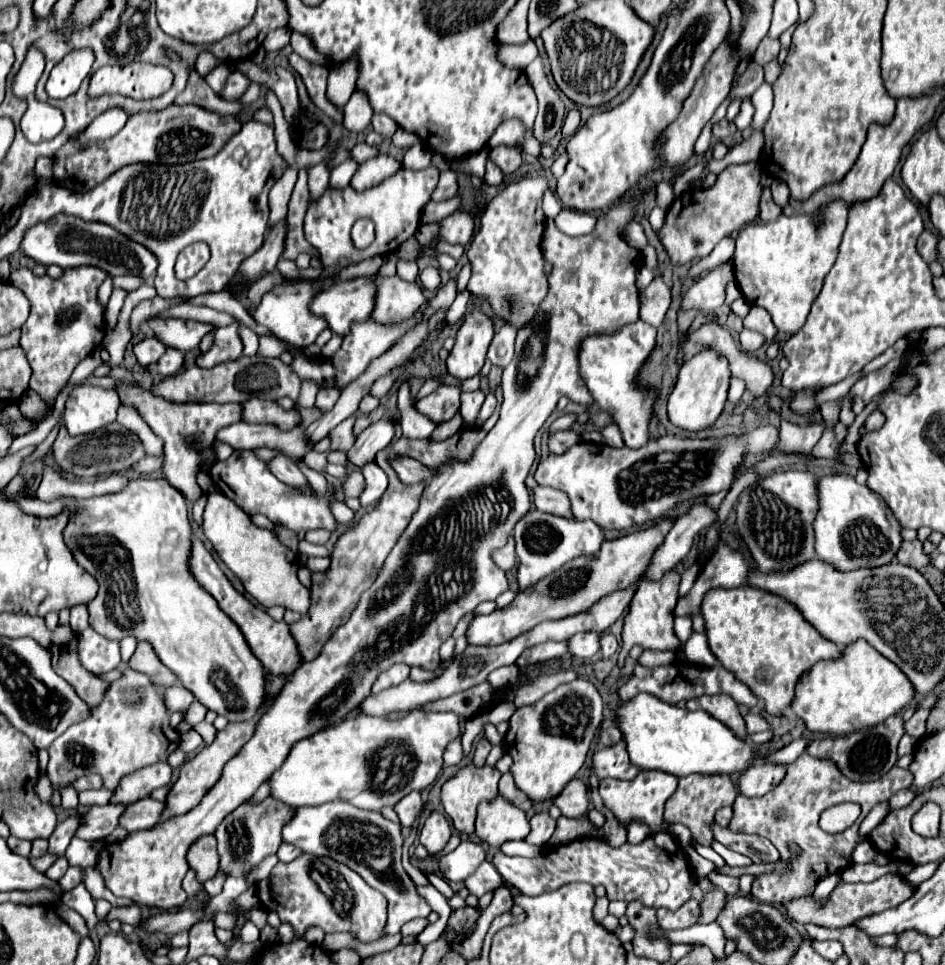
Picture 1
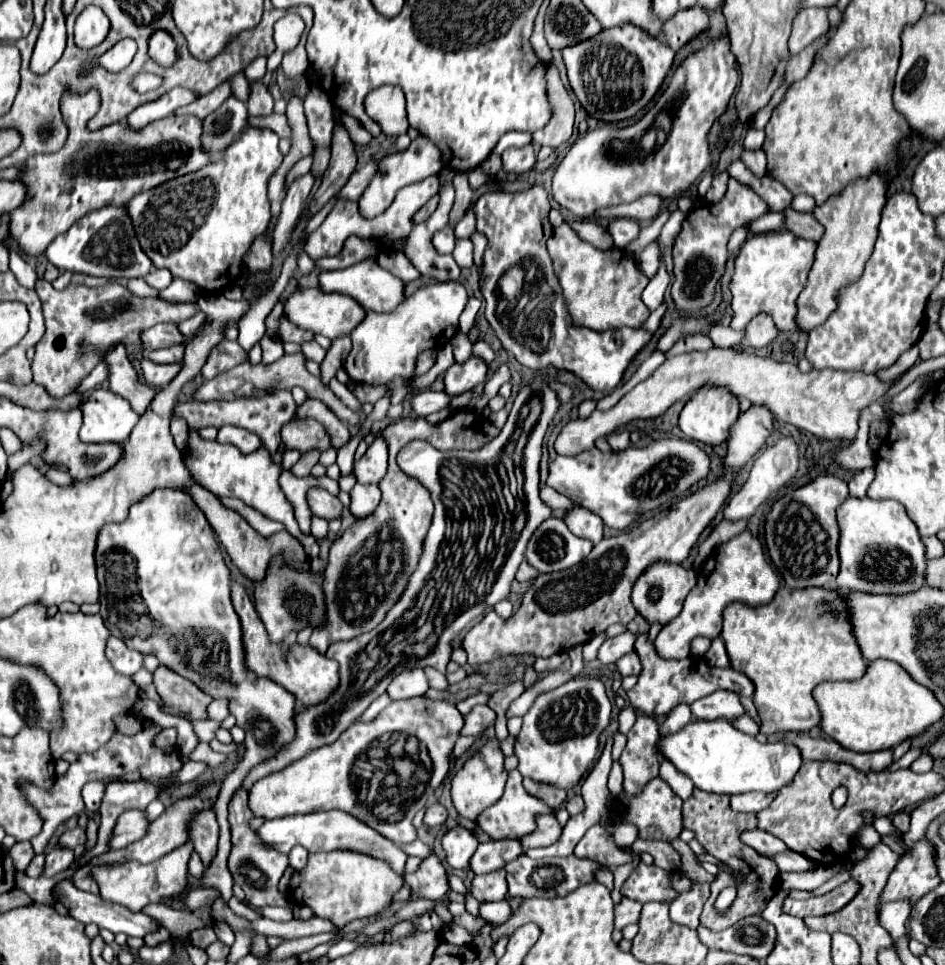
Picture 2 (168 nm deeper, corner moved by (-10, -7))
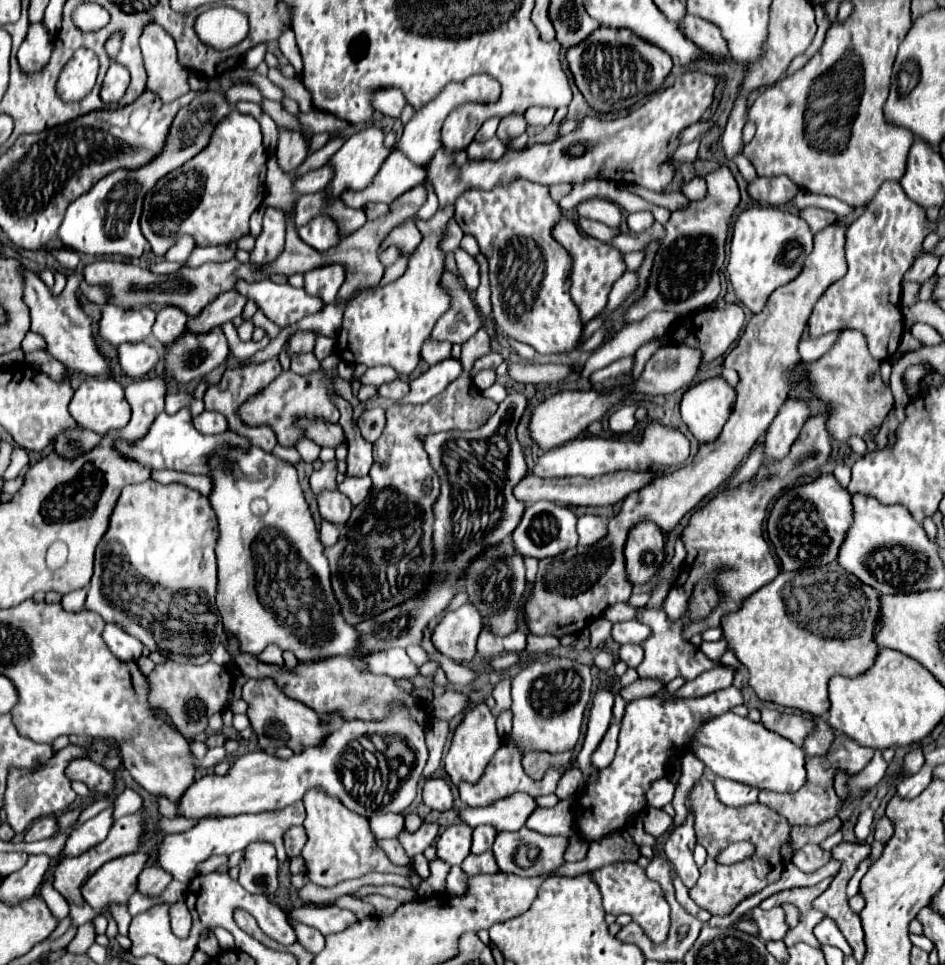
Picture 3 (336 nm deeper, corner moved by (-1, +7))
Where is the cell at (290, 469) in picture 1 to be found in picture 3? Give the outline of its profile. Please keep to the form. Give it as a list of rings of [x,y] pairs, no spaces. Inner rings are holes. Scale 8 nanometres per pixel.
[[[334,489],[334,491],[320,493],[318,509],[320,509],[320,515],[324,519],[328,519],[332,523],[338,523],[338,525],[344,525],[348,521],[348,517],[350,517],[352,503],[338,489]]]

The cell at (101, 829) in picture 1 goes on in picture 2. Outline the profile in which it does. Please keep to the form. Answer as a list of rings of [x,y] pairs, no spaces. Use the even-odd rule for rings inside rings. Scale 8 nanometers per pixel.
[[[75,827],[75,829],[67,829],[61,837],[59,837],[59,847],[65,847],[65,849],[77,849],[79,845],[85,843],[85,829],[81,827]]]

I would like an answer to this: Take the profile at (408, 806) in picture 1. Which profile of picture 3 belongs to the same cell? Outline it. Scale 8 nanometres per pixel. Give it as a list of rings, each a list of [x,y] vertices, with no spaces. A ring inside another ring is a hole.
[[[428,779],[424,785],[424,805],[434,811],[446,811],[452,807],[450,787],[444,779]]]

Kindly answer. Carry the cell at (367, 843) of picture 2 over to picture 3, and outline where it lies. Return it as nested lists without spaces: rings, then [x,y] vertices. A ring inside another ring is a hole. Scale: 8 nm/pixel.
[[[298,801],[280,811],[264,811],[264,813],[256,813],[256,815],[230,815],[230,817],[222,817],[222,819],[202,819],[190,831],[166,837],[160,843],[158,863],[162,869],[172,873],[172,877],[182,881],[184,885],[188,885],[192,881],[194,869],[200,861],[208,859],[210,855],[230,855],[234,851],[244,849],[252,841],[272,843],[276,849],[278,861],[283,863],[288,858],[283,846],[283,835],[292,825],[302,825],[304,815],[306,815],[304,805],[302,805],[302,801]]]

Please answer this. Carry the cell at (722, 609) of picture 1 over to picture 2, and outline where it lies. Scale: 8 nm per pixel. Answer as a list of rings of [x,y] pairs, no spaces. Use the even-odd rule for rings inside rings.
[[[781,587],[767,605],[747,607],[731,603],[725,609],[721,637],[731,667],[755,683],[753,703],[761,717],[763,733],[809,731],[817,727],[821,713],[813,699],[813,689],[823,681],[857,681],[867,671],[867,661],[855,641],[847,607],[843,611],[827,607],[827,599],[835,599],[835,595],[843,597],[835,587]]]

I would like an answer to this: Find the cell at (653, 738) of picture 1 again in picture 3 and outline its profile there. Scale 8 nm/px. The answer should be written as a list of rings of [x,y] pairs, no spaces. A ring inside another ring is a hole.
[[[724,713],[704,721],[690,737],[690,751],[708,769],[712,769],[714,775],[746,783],[750,787],[792,793],[806,783],[802,749],[798,749],[790,739],[766,729],[762,723],[754,723],[734,713]]]

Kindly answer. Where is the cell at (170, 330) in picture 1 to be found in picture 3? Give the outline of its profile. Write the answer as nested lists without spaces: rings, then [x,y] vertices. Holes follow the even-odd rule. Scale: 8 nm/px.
[[[104,305],[100,319],[100,335],[112,345],[146,341],[152,334],[156,313],[150,307],[124,309]]]

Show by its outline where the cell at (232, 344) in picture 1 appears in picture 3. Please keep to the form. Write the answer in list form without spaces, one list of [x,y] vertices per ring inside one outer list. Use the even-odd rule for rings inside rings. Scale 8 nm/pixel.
[[[220,327],[198,337],[184,333],[180,341],[164,349],[162,367],[178,381],[190,383],[202,379],[210,369],[218,367],[228,355],[228,341]]]

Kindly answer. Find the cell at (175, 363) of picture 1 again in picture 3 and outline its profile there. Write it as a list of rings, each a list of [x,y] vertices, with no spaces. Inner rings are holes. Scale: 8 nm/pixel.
[[[122,343],[118,347],[118,359],[128,377],[140,379],[154,371],[156,363],[160,361],[160,353],[150,343]]]

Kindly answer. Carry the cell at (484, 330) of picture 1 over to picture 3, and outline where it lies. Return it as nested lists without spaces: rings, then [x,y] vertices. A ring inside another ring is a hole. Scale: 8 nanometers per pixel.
[[[454,357],[444,359],[436,365],[432,365],[426,373],[422,373],[418,379],[410,383],[410,397],[400,403],[426,403],[434,395],[442,393],[454,379],[462,375],[462,363]]]

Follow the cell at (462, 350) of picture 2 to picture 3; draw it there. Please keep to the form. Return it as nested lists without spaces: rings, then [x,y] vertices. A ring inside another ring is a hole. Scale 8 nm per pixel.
[[[427,338],[421,348],[421,357],[429,366],[435,365],[440,361],[451,356],[452,344],[448,341],[435,341]]]

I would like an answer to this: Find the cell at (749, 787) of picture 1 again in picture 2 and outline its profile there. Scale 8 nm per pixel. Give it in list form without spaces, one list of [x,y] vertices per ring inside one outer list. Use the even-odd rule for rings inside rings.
[[[747,793],[747,795],[733,795],[731,797],[731,809],[739,813],[759,813],[775,799],[775,793],[763,795],[763,793]]]

